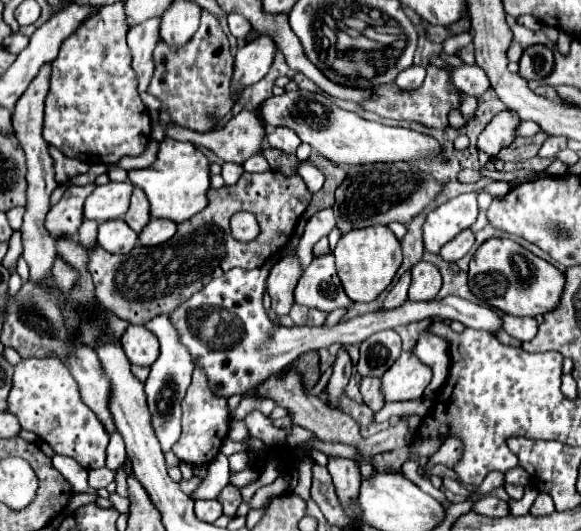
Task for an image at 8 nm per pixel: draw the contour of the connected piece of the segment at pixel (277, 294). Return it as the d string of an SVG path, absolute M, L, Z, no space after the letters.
M286 247L282 255L284 257L278 259L278 263L274 263L268 275L268 293L272 297L272 311L268 315L274 323L276 323L276 315L288 315L294 303L294 295L292 295L294 285L302 275L302 265L298 261L296 251L292 247Z

